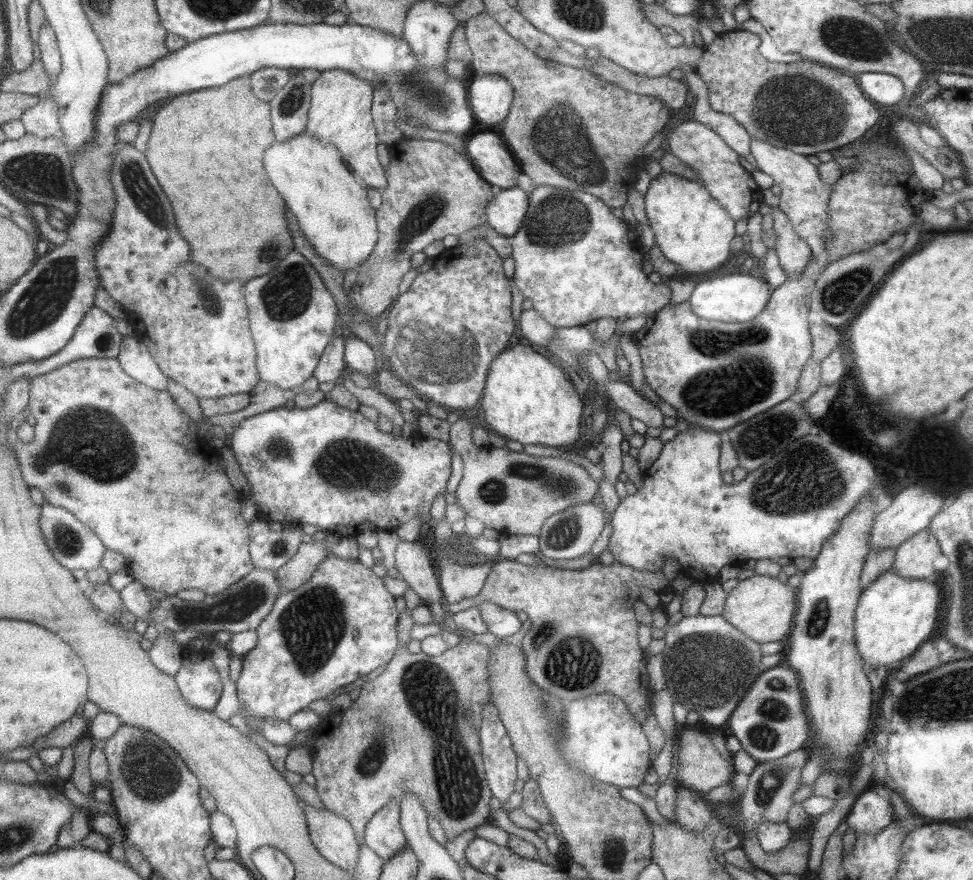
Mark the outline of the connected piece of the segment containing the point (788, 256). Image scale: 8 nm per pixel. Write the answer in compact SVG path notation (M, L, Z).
M762 202L759 213L773 218L773 232L777 236L775 244L780 267L790 279L795 279L812 258L812 251L806 241L795 232L790 217L779 207Z

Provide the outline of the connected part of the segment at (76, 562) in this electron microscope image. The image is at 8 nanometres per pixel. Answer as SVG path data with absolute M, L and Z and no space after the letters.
M46 502L42 505L42 513L38 517L38 526L42 530L44 542L50 547L50 552L56 561L70 571L82 569L91 571L98 569L102 562L102 557L106 552L106 547L100 541L100 538L70 511L56 506L48 505Z

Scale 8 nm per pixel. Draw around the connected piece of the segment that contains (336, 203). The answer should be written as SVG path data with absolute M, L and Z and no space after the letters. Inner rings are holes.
M306 131L288 138L286 142L276 142L264 150L264 168L270 182L286 200L288 208L296 214L300 228L308 236L314 250L343 273L356 268L369 257L378 240L375 208L370 204L367 189L349 166L344 164L338 150L326 141L312 137Z

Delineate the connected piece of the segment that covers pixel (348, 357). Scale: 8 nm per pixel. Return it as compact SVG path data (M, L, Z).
M349 333L345 339L345 362L348 372L362 373L376 381L374 349L357 335Z

